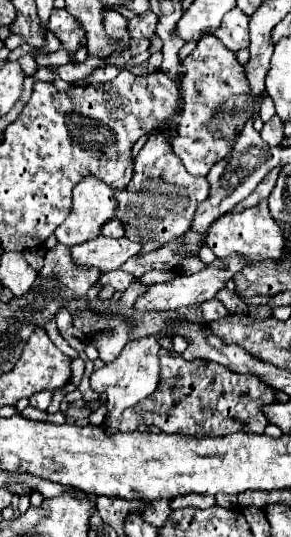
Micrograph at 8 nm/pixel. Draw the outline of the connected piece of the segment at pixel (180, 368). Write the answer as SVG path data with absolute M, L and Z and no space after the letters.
M161 355L159 367L161 367L161 377L159 377L159 385L155 393L123 413L121 431L135 431L137 423L155 425L163 433L185 433L191 437L223 437L229 433L263 433L265 431L269 421L261 413L259 407L275 401L275 391L267 387L263 381L259 381L255 375L231 373L229 369L213 361L203 361L203 359L185 361L181 355Z

